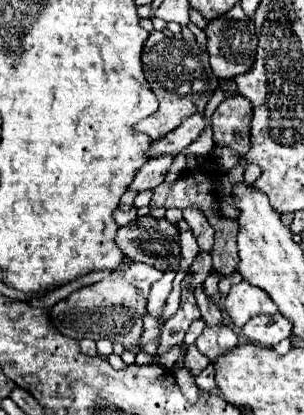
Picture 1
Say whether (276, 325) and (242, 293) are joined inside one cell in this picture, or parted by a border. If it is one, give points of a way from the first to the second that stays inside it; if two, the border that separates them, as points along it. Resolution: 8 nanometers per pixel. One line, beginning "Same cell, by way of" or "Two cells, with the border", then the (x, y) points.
Two cells, with the border (239, 330), (255, 316), (279, 313)

